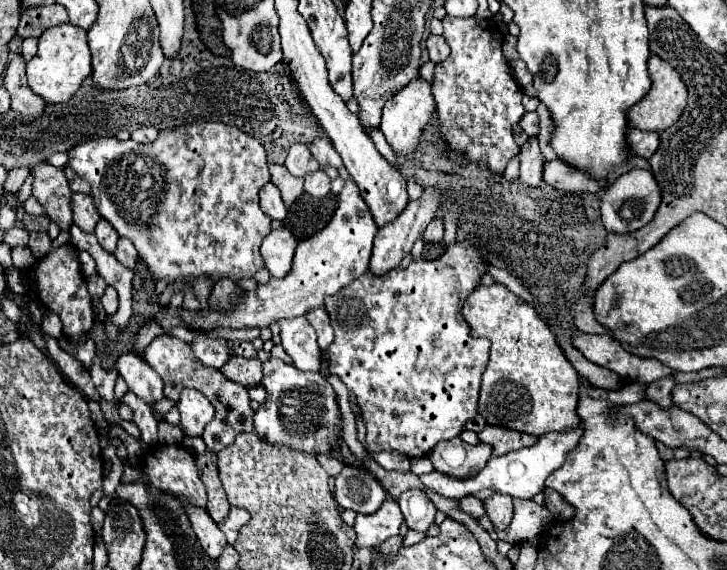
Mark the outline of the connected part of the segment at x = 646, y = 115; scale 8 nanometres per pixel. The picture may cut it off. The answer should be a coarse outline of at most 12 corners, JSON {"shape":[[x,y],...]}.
{"shape":[[651,55],[653,87],[631,111],[631,127],[665,131],[687,107],[687,85]]}

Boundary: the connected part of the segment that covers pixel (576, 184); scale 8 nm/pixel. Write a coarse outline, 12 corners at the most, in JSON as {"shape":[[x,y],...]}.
{"shape":[[561,159],[545,163],[543,181],[559,191],[597,193],[593,181]]}

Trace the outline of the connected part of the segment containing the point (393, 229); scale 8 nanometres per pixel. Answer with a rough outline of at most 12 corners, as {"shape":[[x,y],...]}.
{"shape":[[425,189],[377,231],[369,273],[383,277],[411,253],[439,209]]}

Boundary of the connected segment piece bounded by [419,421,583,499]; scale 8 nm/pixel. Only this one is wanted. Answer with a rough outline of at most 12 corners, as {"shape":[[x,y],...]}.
{"shape":[[583,421],[535,447],[491,457],[471,479],[439,471],[421,483],[451,499],[493,487],[533,499],[583,437]]}

